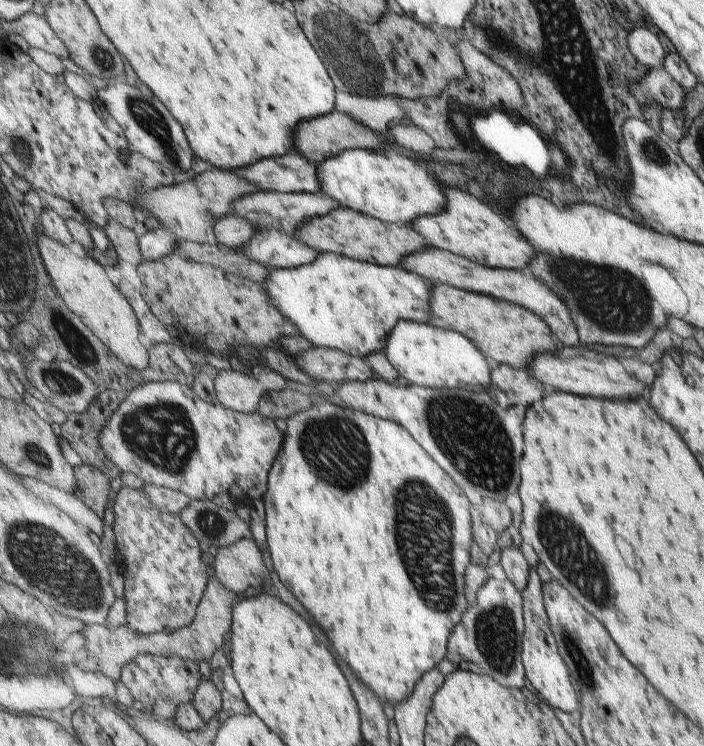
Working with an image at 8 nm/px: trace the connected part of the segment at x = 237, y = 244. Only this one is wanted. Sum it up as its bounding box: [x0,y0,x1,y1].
[214,214,257,249]

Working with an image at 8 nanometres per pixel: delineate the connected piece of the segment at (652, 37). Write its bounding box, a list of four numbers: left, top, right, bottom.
[628,27,666,69]

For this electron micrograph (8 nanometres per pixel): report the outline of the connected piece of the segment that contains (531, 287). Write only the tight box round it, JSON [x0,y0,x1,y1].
[399,247,579,347]

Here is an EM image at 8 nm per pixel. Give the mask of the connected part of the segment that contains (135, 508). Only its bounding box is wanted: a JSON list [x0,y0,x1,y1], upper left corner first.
[114,488,209,635]

